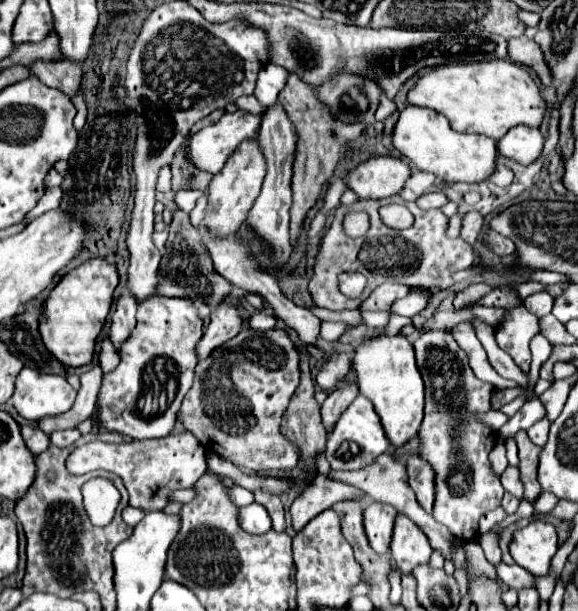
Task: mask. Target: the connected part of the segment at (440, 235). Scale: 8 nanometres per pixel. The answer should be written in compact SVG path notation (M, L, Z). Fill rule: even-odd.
M359 199L353 205L341 205L335 211L333 225L327 229L321 251L315 263L315 273L309 283L309 291L315 299L315 305L327 307L327 309L357 309L361 305L361 299L349 299L337 289L337 275L343 271L359 271L367 277L365 297L369 291L375 291L383 283L401 283L413 289L439 289L447 291L453 285L453 273L469 269L475 261L473 247L463 239L449 239L447 237L447 225L449 217L443 215L441 209L429 209L423 211L415 203L401 201L409 207L409 211L415 215L415 223L405 231L395 231L387 227L379 217L379 207L387 205L387 199ZM351 211L365 211L369 215L369 231L363 237L351 239L343 231L343 217Z

